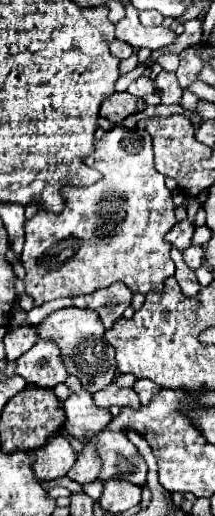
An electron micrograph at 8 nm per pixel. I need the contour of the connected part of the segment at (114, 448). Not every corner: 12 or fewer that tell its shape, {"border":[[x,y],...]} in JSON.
{"border":[[99,431],[99,479],[145,485],[147,463],[125,433]]}

